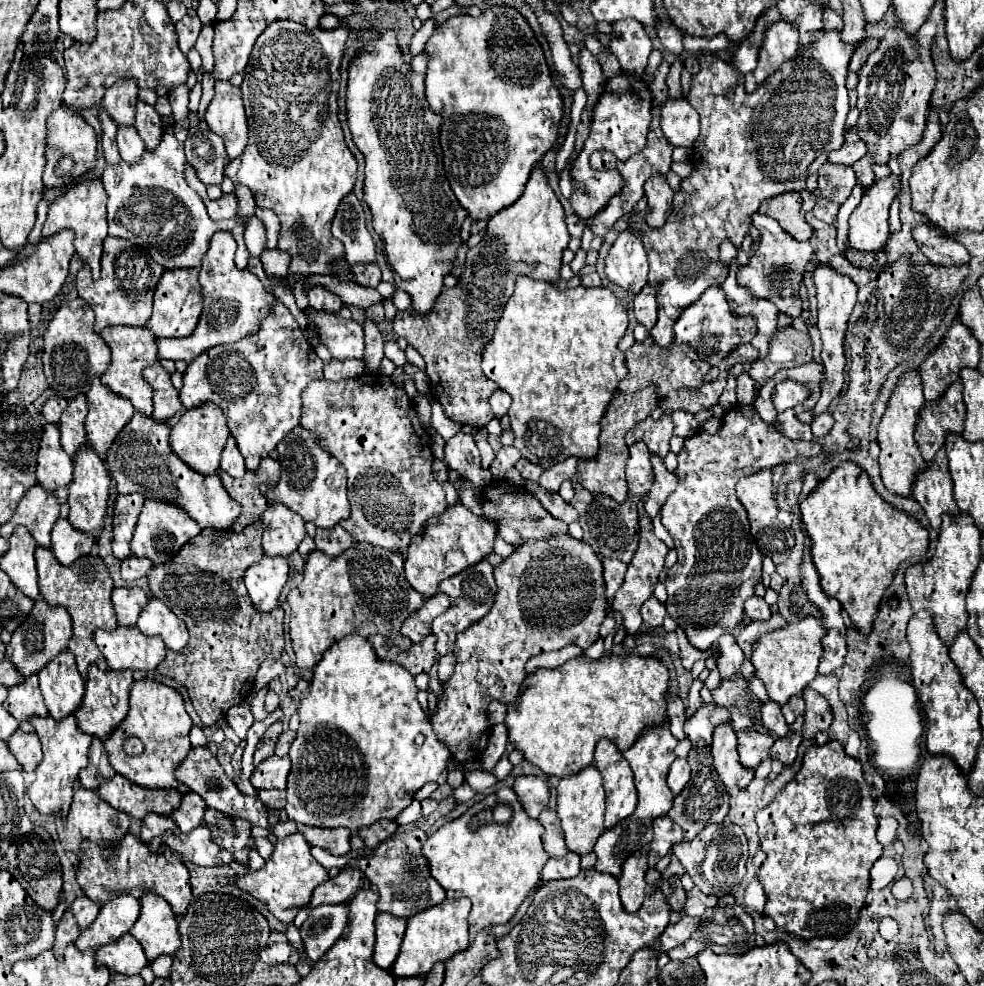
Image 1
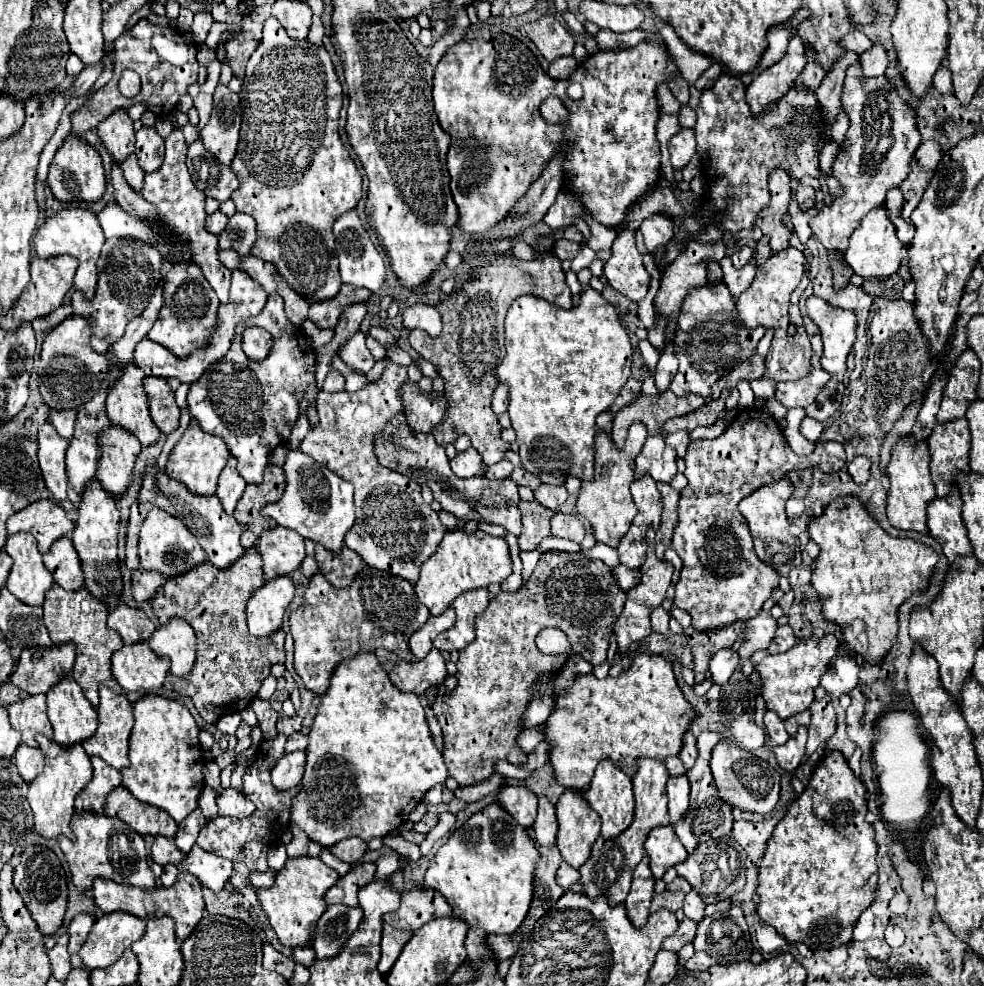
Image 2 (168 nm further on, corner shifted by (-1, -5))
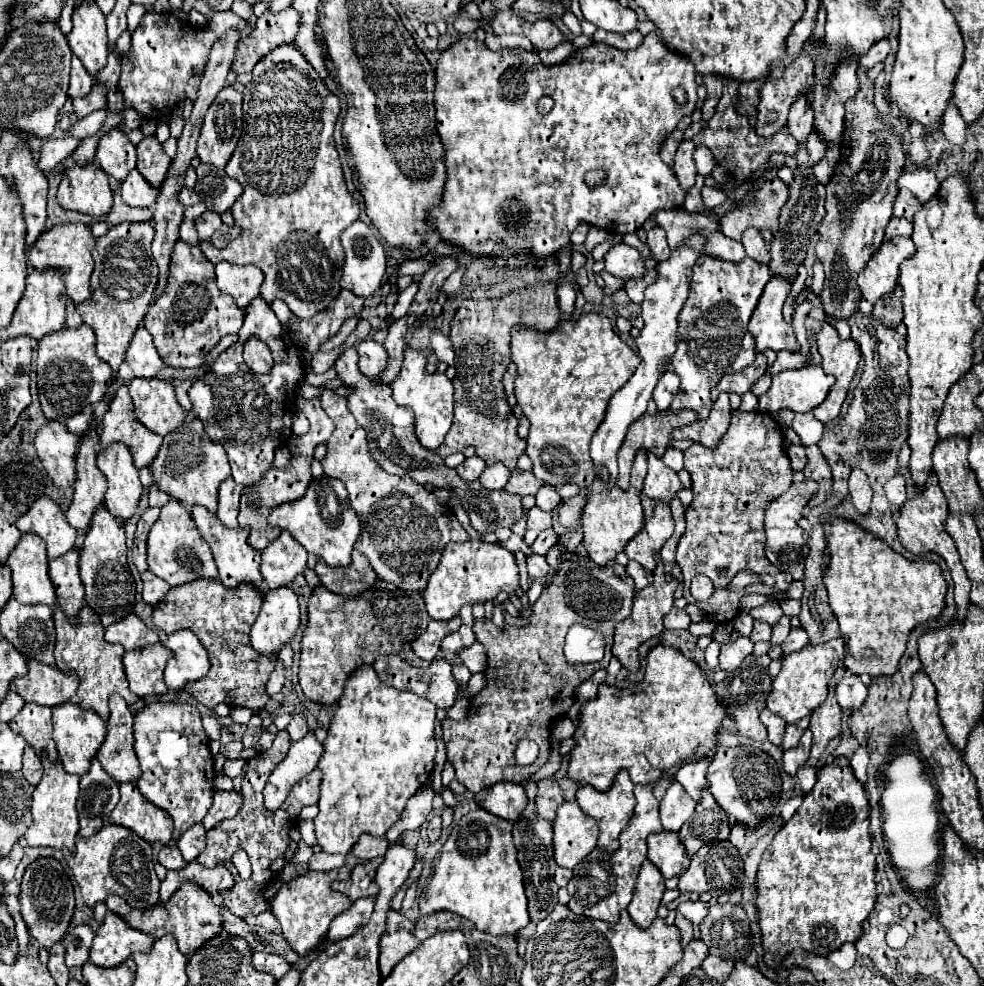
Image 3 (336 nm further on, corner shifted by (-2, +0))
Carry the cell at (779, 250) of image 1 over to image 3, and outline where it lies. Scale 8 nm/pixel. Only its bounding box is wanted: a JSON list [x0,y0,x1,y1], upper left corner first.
[749,276,801,352]

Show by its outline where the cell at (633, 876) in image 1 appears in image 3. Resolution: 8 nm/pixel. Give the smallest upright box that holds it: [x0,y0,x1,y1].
[627,860,665,928]

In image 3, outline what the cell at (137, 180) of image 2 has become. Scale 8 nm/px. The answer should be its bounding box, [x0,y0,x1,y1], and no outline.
[121,170,157,208]

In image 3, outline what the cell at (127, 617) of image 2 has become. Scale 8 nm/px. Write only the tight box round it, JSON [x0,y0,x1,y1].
[105,614,159,650]

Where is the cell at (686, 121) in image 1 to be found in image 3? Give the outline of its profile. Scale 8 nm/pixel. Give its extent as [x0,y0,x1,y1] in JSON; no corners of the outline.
[673,140,697,190]

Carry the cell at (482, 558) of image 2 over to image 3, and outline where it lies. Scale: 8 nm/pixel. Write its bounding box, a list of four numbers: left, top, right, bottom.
[423,540,519,620]

